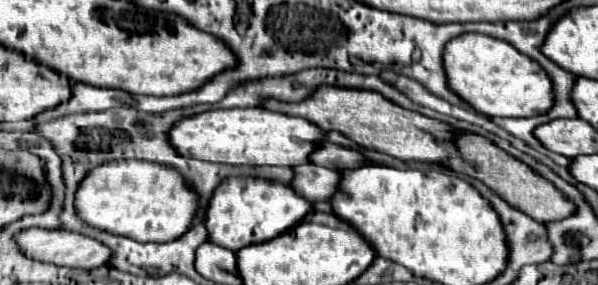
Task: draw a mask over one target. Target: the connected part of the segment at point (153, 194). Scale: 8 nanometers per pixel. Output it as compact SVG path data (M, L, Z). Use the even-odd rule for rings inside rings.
M138 159L106 161L94 167L74 193L74 209L82 221L140 243L166 243L178 239L190 229L196 207L196 193L188 189L176 169Z

